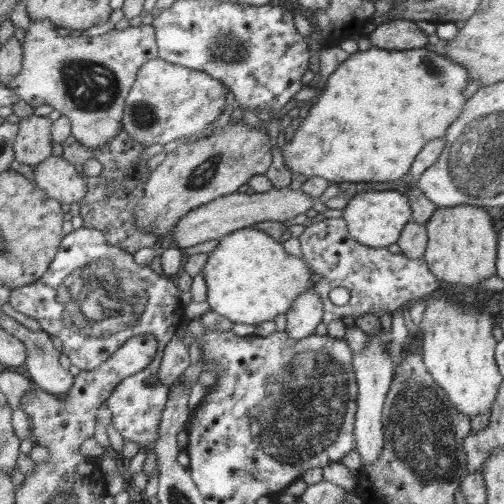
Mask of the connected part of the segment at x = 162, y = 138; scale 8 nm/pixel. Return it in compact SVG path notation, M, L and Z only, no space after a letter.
M157 57L140 68L125 106L124 131L148 147L169 144L180 138L187 138L189 143L199 141L199 136L209 132L211 122L215 122L223 110L225 92L223 83L211 75Z

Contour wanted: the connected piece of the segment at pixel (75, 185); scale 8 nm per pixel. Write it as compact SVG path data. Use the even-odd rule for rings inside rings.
M52 156L40 163L34 166L36 185L43 188L50 198L69 205L84 200L84 196L89 194L89 186L76 167L62 156Z

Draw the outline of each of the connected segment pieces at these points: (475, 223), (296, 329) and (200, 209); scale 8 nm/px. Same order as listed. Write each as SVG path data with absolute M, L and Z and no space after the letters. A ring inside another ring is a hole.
M470 204L436 207L424 227L426 246L421 259L439 282L472 288L495 274L497 236L486 209Z
M310 286L293 299L285 314L286 335L293 340L301 340L314 333L315 326L321 321L322 304Z
M272 187L267 192L251 195L231 193L223 197L217 197L207 205L198 206L183 218L180 218L180 221L176 224L176 233L173 234L172 238L175 239L177 247L184 250L205 241L220 239L234 230L251 227L263 221L283 223L297 216L297 214L304 214L307 209L311 208L313 199L303 194L300 189L290 190L288 187L280 190Z

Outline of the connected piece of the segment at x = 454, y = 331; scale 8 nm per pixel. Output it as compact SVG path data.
M449 296L431 297L425 300L425 309L418 328L418 332L421 332L418 353L427 372L432 376L433 382L443 390L454 408L469 418L489 410L503 380L494 361L496 342L491 335L490 315L483 311L476 311L473 307L465 307L463 302L456 303Z

